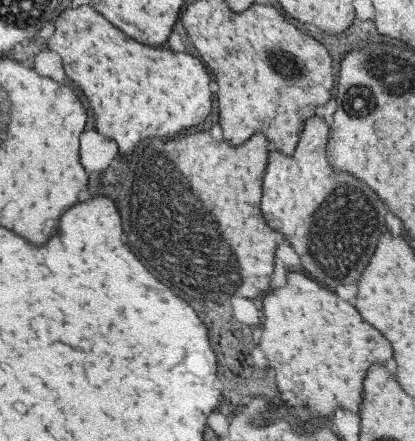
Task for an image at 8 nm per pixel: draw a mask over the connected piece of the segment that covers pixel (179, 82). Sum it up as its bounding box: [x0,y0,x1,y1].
[47,6,212,156]

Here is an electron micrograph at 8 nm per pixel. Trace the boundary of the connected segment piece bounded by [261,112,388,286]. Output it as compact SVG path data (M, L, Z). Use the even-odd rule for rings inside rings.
M317 112L305 122L300 140L290 158L282 156L280 152L270 154L270 162L264 176L264 196L261 204L267 225L272 230L281 232L286 240L292 240L290 244L294 246L294 250L298 244L298 254L306 272L312 278L324 282L326 286L338 286L338 284L352 284L362 276L364 268L368 266L376 250L378 238L388 232L384 222L388 208L368 186L364 186L352 174L340 174L332 170L332 166L326 162L328 135L329 127L324 115L322 112Z

